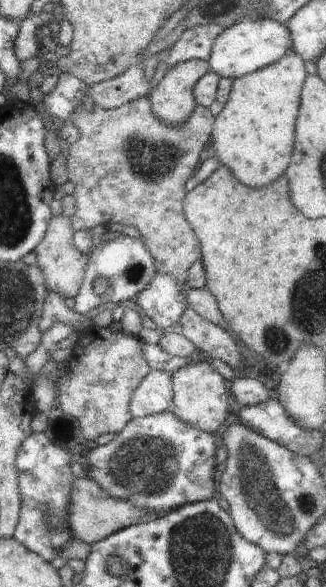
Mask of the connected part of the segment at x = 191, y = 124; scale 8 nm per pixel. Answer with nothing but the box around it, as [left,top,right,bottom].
[66,96,215,288]

